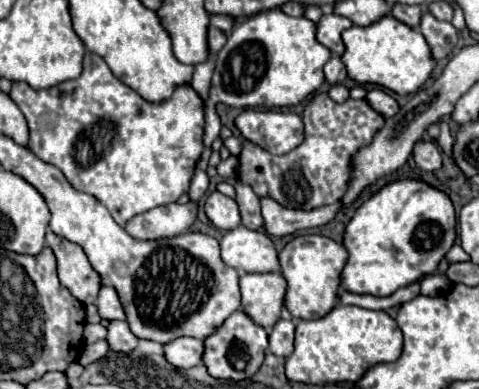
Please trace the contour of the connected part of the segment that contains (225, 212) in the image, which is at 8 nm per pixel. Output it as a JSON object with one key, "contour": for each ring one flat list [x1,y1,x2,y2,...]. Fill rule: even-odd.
{"contour":[[212,191,206,199,206,215,218,229,236,229,240,221,240,209,236,207,236,201,222,195,220,191]]}

